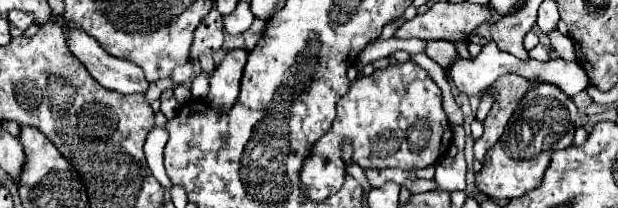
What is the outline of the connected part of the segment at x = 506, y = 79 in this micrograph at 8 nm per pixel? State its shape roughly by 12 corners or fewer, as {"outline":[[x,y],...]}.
{"outline":[[516,73],[498,77],[486,89],[494,105],[484,119],[484,135],[474,157],[504,133],[522,97],[540,83]]}

